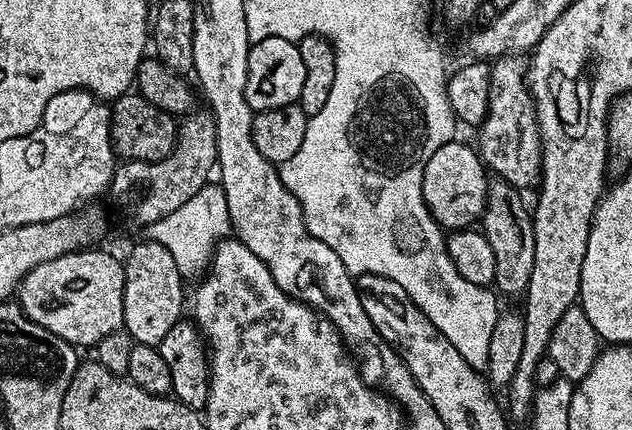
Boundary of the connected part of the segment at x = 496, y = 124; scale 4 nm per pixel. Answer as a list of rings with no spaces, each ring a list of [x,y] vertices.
[[[520,54],[504,55],[502,59],[492,60],[489,69],[489,108],[485,119],[476,128],[475,150],[481,162],[496,178],[506,179],[518,189],[526,189],[541,178],[541,138],[537,132],[537,115],[533,112],[533,98],[529,96],[527,82],[527,63]]]

